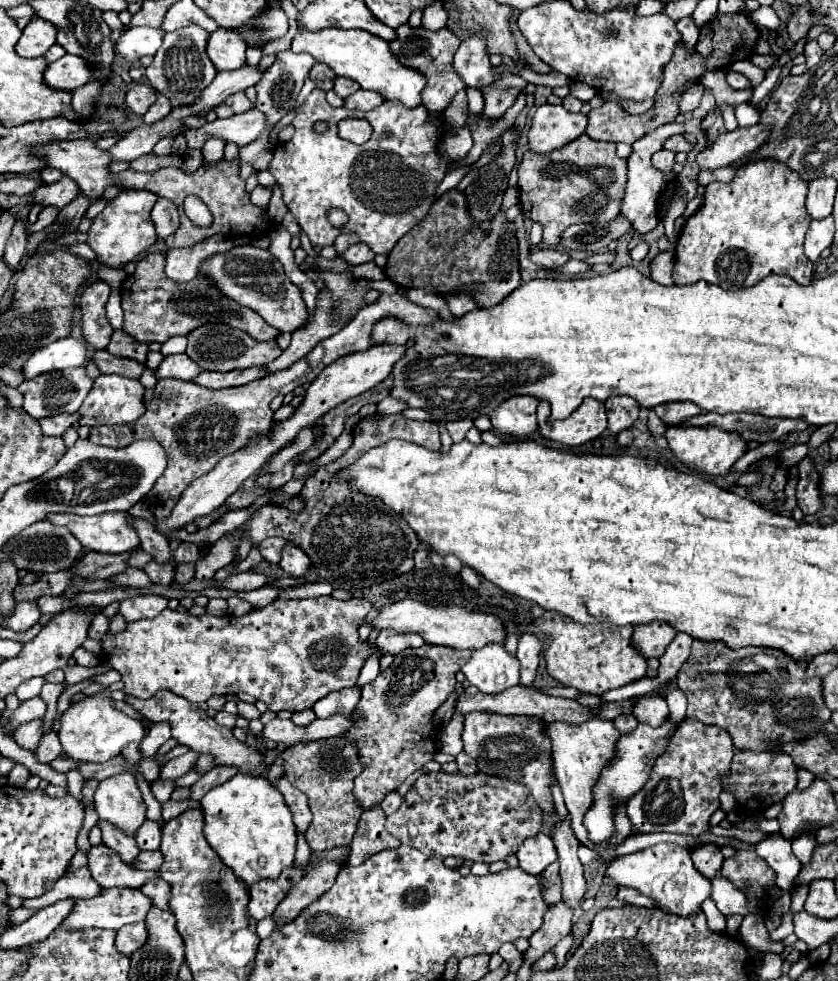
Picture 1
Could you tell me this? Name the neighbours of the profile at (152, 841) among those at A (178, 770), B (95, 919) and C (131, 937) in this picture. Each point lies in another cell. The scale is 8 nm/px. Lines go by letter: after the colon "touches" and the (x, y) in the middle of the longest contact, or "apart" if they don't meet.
A: apart
B: apart
C: apart

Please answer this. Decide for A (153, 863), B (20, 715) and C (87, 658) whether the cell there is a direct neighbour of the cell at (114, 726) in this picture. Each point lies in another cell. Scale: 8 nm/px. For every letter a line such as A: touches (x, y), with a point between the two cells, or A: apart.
A: apart
B: apart
C: apart

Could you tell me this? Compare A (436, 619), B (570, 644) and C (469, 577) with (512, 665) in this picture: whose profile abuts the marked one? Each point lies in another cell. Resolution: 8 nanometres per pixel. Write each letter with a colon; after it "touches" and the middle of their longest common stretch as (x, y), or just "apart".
A: touches (488, 643)
B: apart
C: apart

